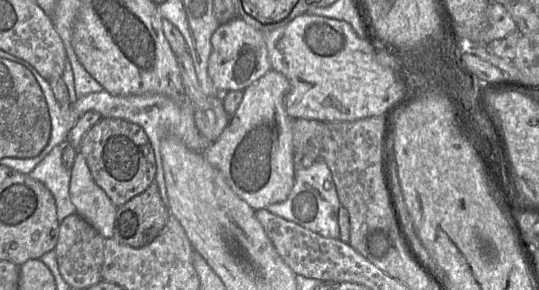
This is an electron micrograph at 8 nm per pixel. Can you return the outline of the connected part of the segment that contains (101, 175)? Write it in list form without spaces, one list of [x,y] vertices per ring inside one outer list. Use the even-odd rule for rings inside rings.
[[[101,118],[85,134],[79,151],[86,160],[94,182],[116,207],[139,195],[154,182],[154,151],[144,130],[137,124],[122,119]]]

